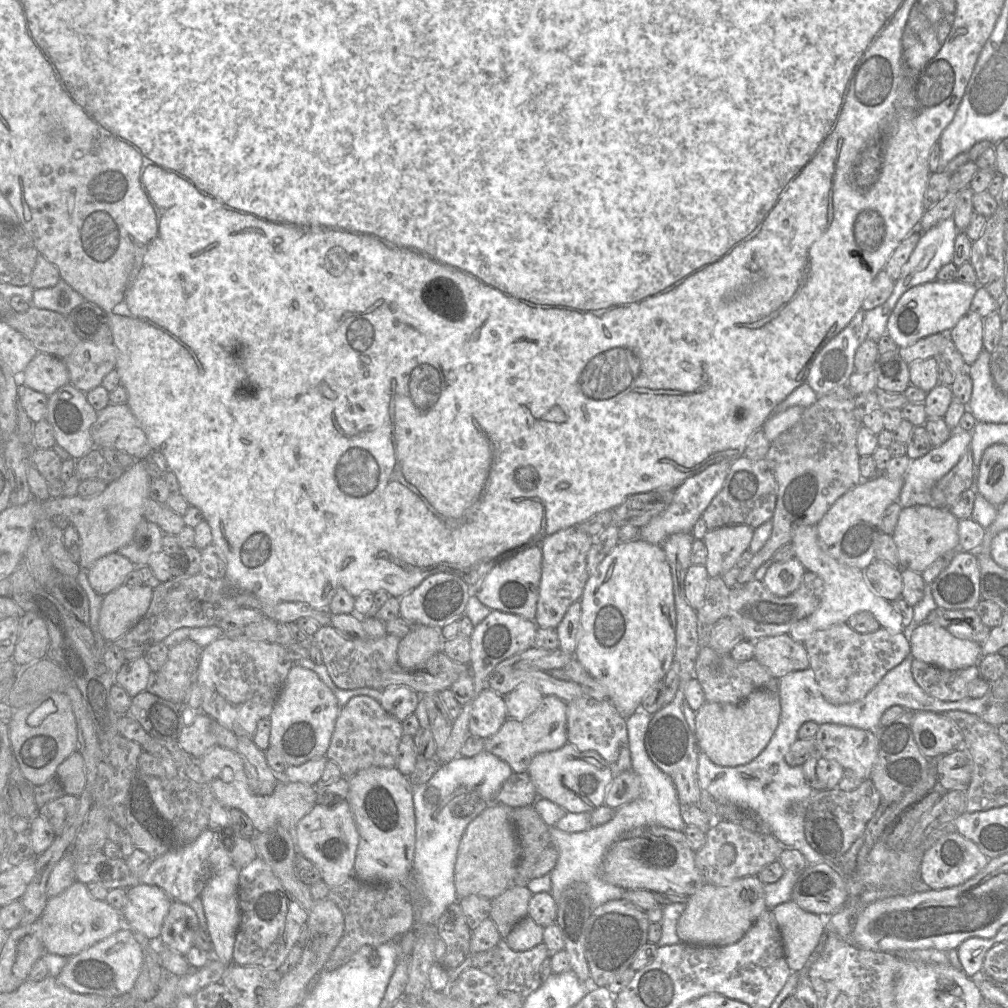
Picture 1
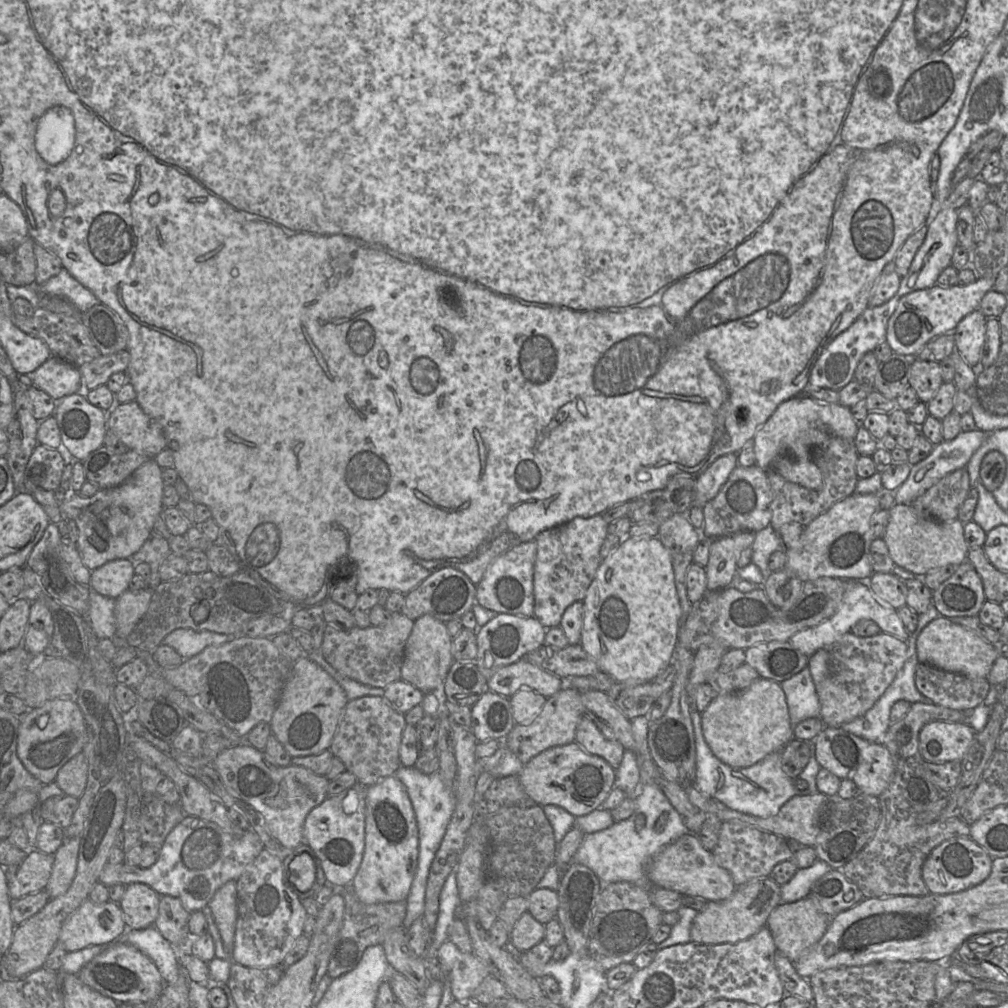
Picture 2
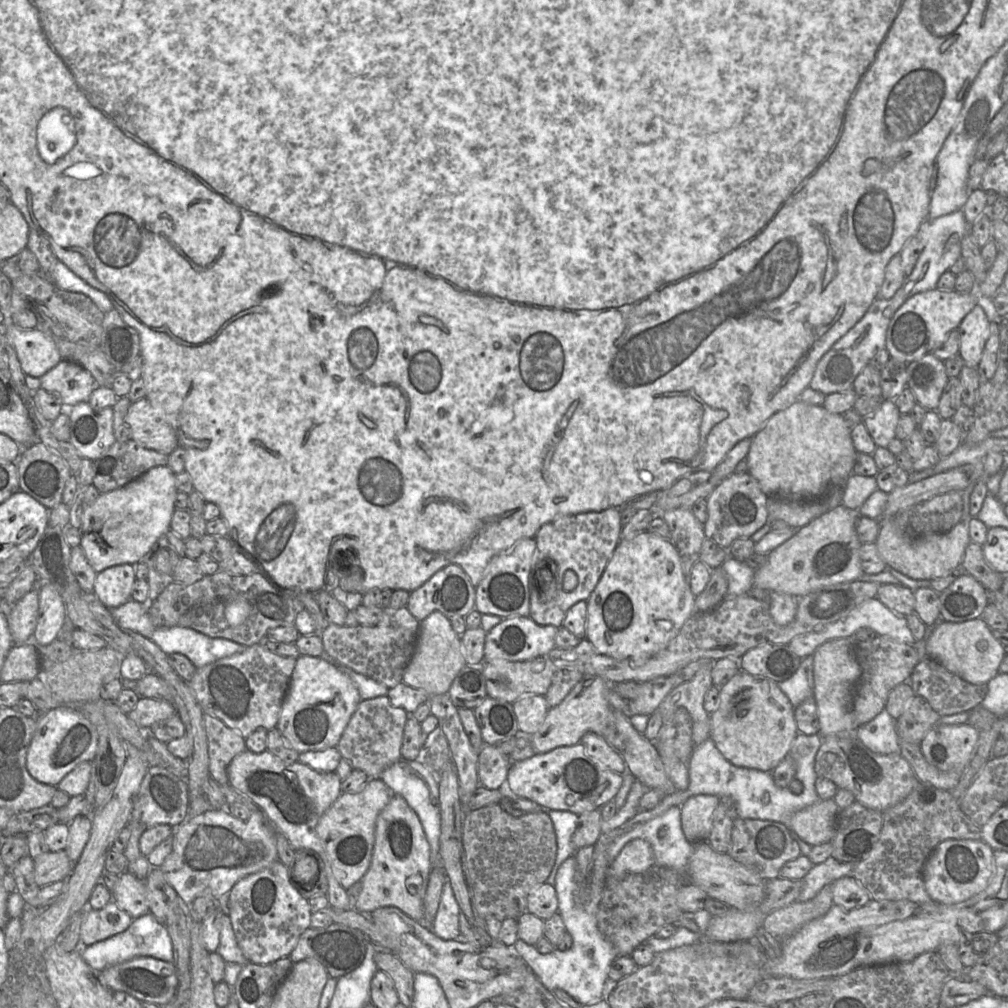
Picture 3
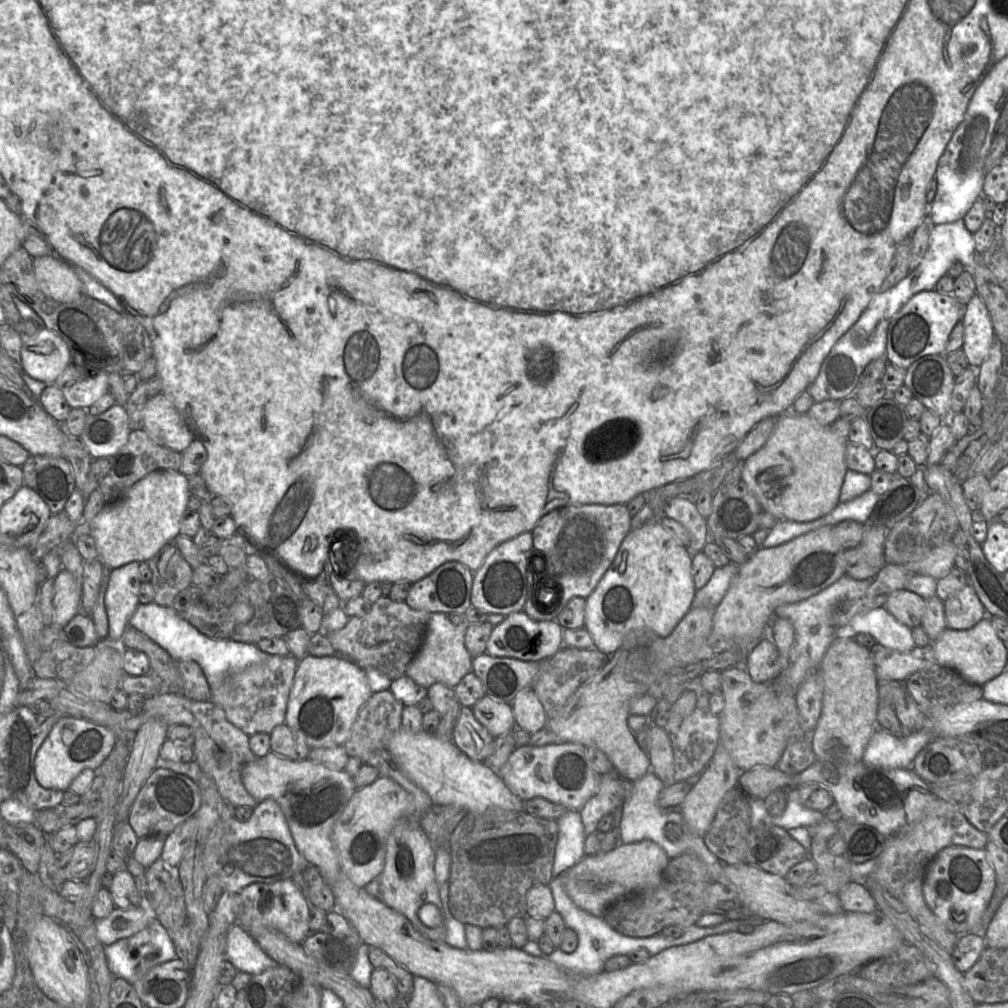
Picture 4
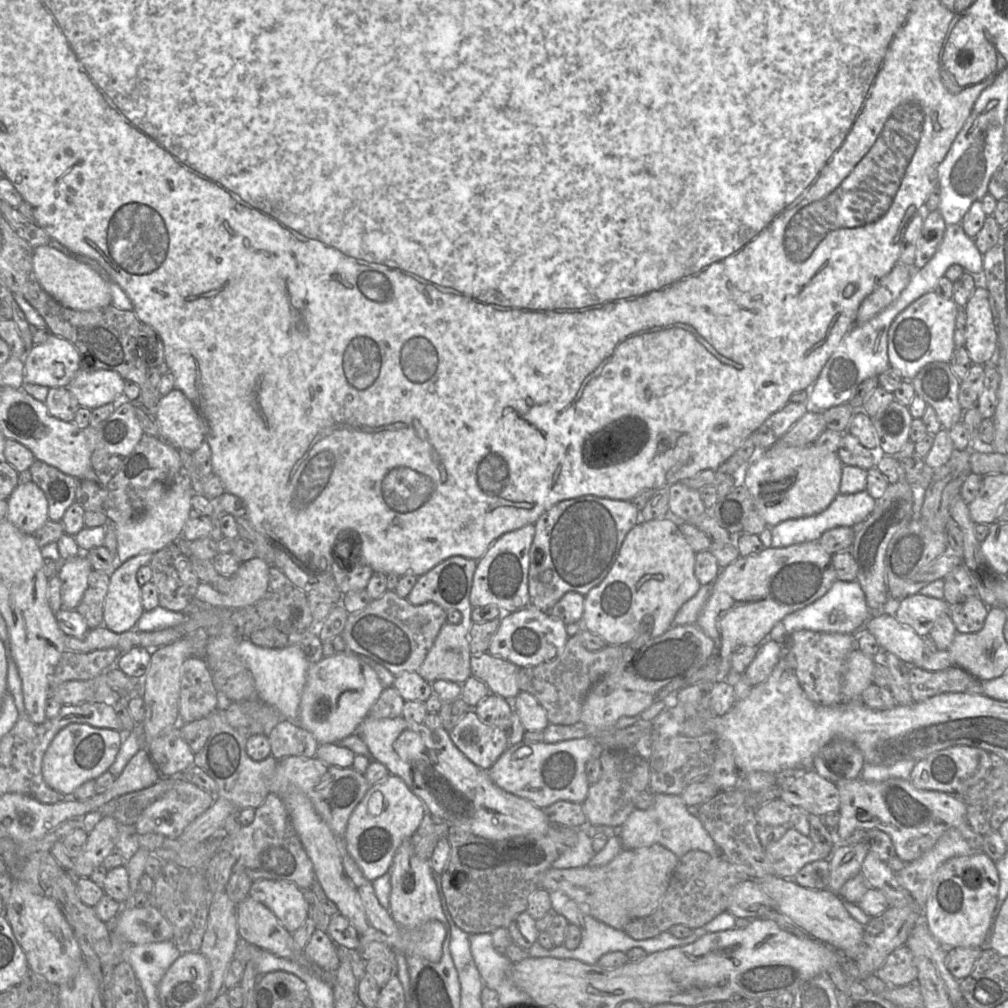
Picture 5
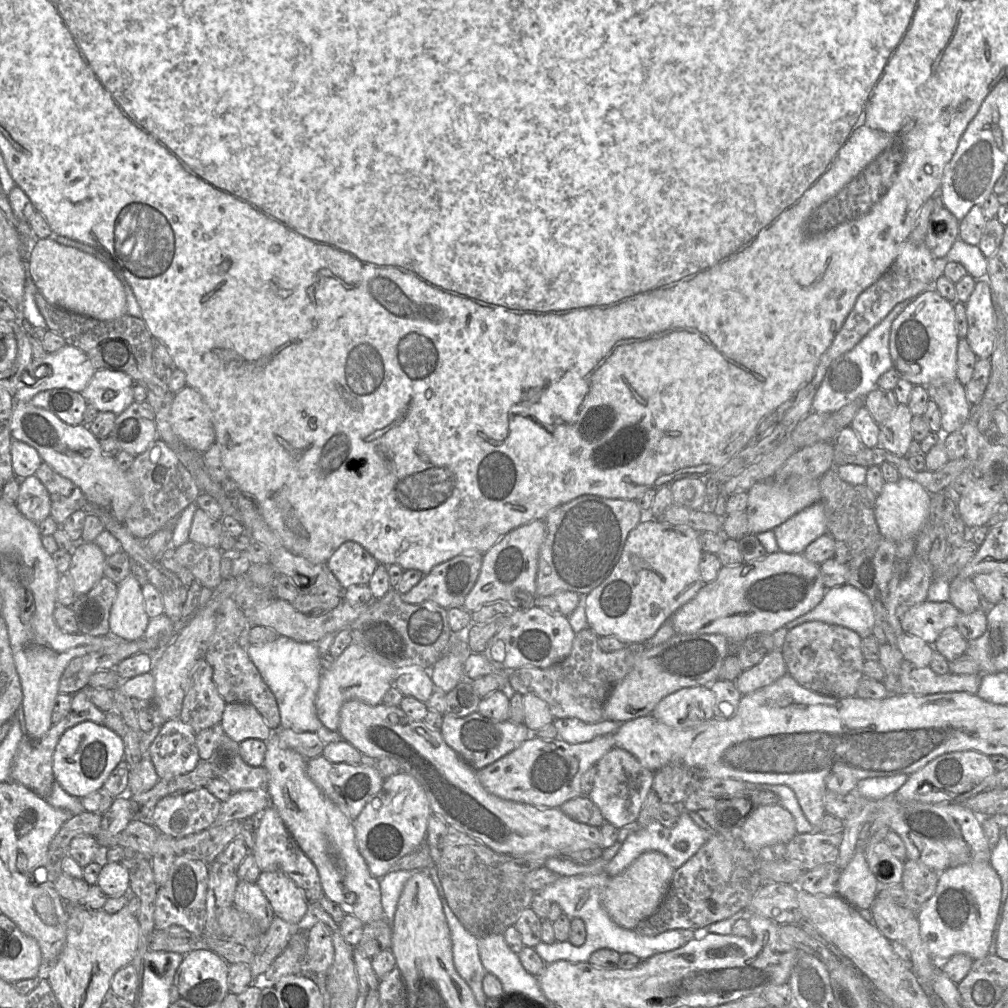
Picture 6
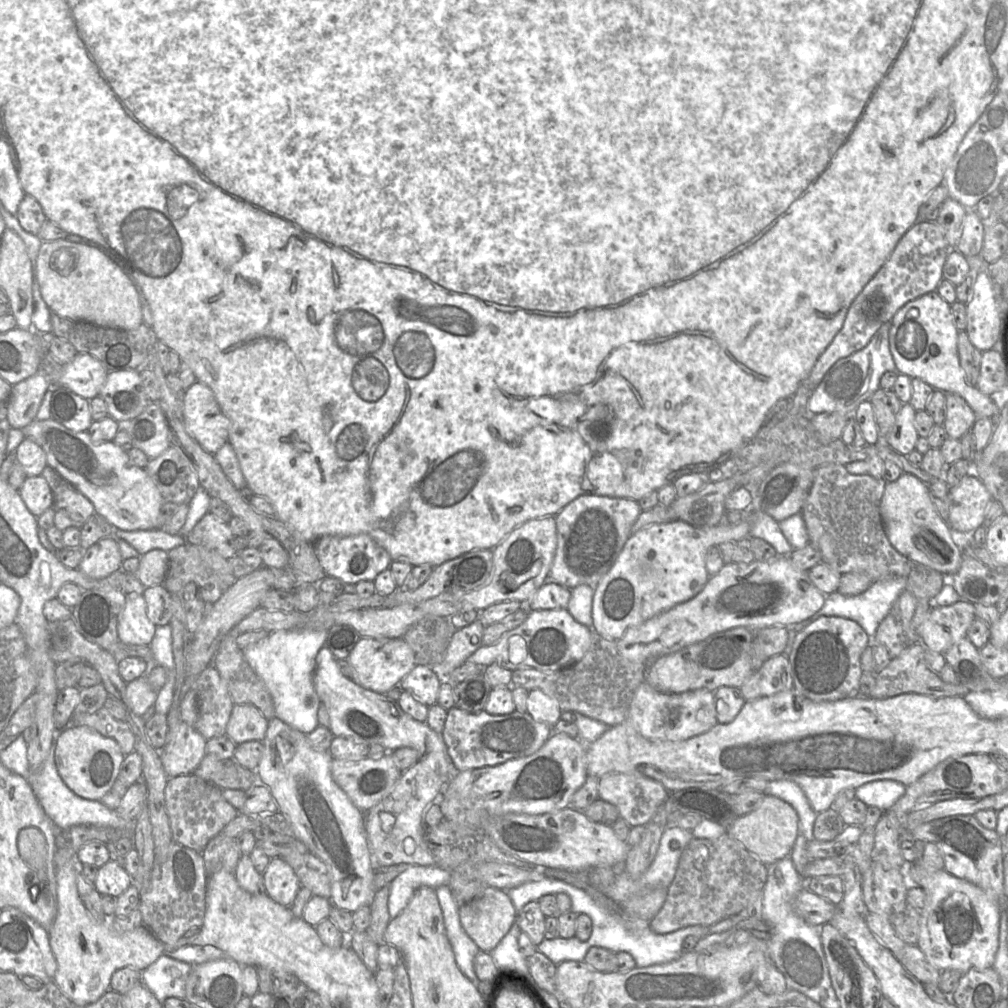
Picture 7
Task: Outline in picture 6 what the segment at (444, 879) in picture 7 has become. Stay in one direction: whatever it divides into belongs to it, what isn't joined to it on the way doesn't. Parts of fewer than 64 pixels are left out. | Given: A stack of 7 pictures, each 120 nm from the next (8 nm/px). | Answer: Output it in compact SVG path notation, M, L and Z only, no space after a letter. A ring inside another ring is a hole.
M391 869L387 874L385 874L382 878L379 879L380 891L381 891L381 903L382 903L384 913L385 913L385 919L391 924L391 930L392 930L392 922L394 920L397 903L398 903L398 900L399 900L400 895L402 893L403 887L404 887L406 881L416 871L418 871L418 870L394 870L394 869Z

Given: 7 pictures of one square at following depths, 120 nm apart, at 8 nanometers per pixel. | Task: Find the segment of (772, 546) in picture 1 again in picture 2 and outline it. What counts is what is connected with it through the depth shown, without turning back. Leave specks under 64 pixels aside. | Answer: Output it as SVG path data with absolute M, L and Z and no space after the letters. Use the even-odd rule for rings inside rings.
M831 436L820 445L815 445L810 452L810 458L822 474L822 484L818 490L789 482L775 470L768 470L767 477L772 492L770 526L776 533L782 525L790 522L797 522L806 527L832 505L852 495L859 479L856 473L858 457L855 443L851 440Z

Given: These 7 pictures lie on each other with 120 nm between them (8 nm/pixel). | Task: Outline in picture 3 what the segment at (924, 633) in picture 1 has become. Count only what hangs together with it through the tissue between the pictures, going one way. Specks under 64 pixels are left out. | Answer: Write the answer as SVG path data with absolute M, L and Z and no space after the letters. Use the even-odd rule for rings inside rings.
M981 618L961 623L941 622L933 630L927 641L926 654L929 658L943 665L948 671L971 684L987 684L999 673L999 666L1005 657L1004 646L992 635L992 630Z

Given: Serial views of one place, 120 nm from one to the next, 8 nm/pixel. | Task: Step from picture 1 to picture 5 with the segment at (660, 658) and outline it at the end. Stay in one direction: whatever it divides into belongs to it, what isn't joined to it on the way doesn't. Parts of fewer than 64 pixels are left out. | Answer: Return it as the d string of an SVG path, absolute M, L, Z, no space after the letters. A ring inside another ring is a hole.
M672 516L640 520L627 533L607 576L585 595L583 628L601 637L607 645L625 646L640 635L643 618L651 616L654 624L650 637L663 635L672 627L678 610L701 587L695 576L695 556Z

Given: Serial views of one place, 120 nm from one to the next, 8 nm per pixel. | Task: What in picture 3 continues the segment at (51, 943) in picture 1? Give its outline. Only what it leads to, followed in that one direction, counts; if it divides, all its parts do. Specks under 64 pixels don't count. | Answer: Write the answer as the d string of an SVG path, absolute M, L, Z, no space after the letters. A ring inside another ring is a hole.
M109 901L101 909L86 908L80 929L82 947L91 946L124 932L133 918L120 909L113 901Z

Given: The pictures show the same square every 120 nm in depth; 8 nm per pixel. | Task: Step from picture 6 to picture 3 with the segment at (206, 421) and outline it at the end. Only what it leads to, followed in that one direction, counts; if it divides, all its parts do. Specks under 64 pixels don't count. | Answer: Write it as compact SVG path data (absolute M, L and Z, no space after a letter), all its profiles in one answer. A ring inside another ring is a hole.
M146 397L131 403L126 422L130 439L145 448L169 455L178 446L172 426Z

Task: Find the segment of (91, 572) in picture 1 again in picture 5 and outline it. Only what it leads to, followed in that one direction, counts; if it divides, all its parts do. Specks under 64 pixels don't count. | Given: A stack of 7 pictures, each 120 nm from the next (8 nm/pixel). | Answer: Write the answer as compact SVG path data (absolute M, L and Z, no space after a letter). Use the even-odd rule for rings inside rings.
M152 553L133 556L110 575L103 610L103 626L110 631L119 634L135 628L144 612L136 574L152 557Z

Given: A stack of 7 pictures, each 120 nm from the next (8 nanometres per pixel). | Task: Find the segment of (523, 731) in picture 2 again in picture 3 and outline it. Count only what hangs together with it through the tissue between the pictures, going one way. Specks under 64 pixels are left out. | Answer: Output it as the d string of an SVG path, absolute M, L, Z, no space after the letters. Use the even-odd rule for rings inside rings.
M585 676L556 707L549 708L543 724L529 736L535 754L545 753L557 747L572 746L581 742L587 732L603 737L613 747L613 709L606 699L606 689L610 684L598 676Z

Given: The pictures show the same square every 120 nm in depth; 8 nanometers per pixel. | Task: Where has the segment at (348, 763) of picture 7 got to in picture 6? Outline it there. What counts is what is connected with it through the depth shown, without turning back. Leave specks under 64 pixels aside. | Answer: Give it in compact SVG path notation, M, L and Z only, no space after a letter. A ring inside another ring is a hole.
M322 755L308 759L306 771L324 795L353 821L364 806L381 790L385 780L376 766L334 763Z

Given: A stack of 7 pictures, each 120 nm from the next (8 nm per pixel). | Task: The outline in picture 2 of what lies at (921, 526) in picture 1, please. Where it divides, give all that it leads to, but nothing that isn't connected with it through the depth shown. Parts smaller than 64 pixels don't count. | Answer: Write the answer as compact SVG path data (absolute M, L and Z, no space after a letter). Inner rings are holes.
M895 504L889 509L889 520L883 536L889 555L894 563L913 574L926 574L949 564L960 565L967 560L970 550L964 536L964 524L958 519L950 522L938 522L918 512L913 505Z

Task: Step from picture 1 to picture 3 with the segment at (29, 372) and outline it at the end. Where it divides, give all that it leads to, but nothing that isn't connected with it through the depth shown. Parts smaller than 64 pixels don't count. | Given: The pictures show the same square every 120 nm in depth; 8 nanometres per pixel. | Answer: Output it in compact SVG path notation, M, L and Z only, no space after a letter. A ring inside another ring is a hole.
M61 360L40 378L41 387L59 397L67 408L88 402L97 383L93 375L80 364Z

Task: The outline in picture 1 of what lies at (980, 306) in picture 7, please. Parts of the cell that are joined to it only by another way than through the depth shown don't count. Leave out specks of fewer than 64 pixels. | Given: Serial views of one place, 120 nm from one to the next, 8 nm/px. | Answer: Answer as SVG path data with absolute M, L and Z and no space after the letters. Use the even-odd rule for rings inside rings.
M968 312L949 331L949 337L967 366L978 358L983 347L984 318Z

